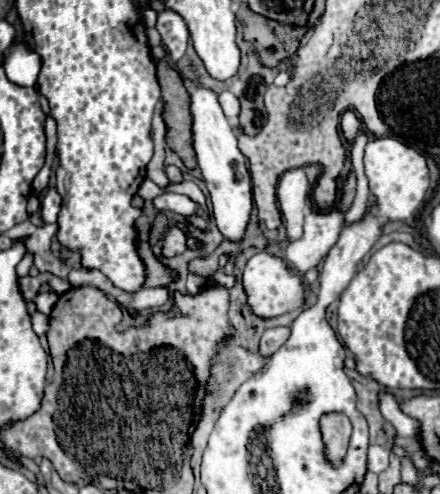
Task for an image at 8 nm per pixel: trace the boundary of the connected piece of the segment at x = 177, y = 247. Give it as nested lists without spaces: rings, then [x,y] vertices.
[[[174,228],[170,232],[174,232],[174,238],[168,238],[168,232],[166,232],[166,238],[162,240],[162,256],[166,256],[166,258],[178,256],[178,254],[182,254],[186,250],[186,236],[184,236],[184,232],[178,230],[178,228]]]

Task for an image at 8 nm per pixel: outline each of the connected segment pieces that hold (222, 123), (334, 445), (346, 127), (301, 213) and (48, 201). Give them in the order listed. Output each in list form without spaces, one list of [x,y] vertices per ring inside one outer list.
[[[198,84],[196,90],[190,94],[190,112],[192,112],[192,142],[194,142],[198,166],[202,168],[206,188],[212,198],[216,226],[220,228],[224,238],[238,242],[244,236],[244,230],[250,220],[250,210],[252,210],[252,184],[244,164],[246,160],[238,150],[236,134],[232,132],[232,126],[218,104],[218,96],[212,90]]]
[[[332,412],[320,418],[320,432],[322,432],[324,448],[326,448],[326,458],[332,462],[334,468],[338,468],[348,450],[352,424],[344,414]]]
[[[344,112],[342,114],[342,132],[344,132],[344,136],[348,138],[348,142],[352,144],[354,142],[354,138],[356,138],[356,132],[362,128],[362,122],[358,120],[358,116],[354,114],[354,112]]]
[[[302,168],[284,172],[278,182],[276,196],[278,196],[278,204],[284,218],[284,228],[286,228],[284,244],[294,242],[302,236],[302,222],[310,202],[310,190],[312,186],[308,184],[308,178]]]
[[[50,188],[46,198],[42,200],[42,206],[40,206],[40,216],[42,216],[42,220],[46,224],[54,224],[56,222],[58,212],[60,212],[60,202],[62,202],[60,194],[54,188]]]

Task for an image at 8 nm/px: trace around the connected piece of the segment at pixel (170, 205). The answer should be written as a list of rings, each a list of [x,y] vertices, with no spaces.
[[[166,192],[166,194],[156,196],[152,200],[152,206],[158,212],[176,212],[176,214],[182,214],[182,216],[192,216],[198,210],[196,202],[192,202],[184,194],[174,194],[174,192]]]

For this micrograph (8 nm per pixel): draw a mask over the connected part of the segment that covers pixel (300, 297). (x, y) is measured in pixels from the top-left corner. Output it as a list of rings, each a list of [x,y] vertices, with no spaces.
[[[258,252],[248,260],[242,282],[248,294],[248,304],[252,306],[254,314],[262,318],[274,318],[274,316],[292,312],[300,308],[304,302],[304,286],[302,286],[300,274],[296,274],[290,266],[286,266],[278,256],[272,256],[266,252]]]

